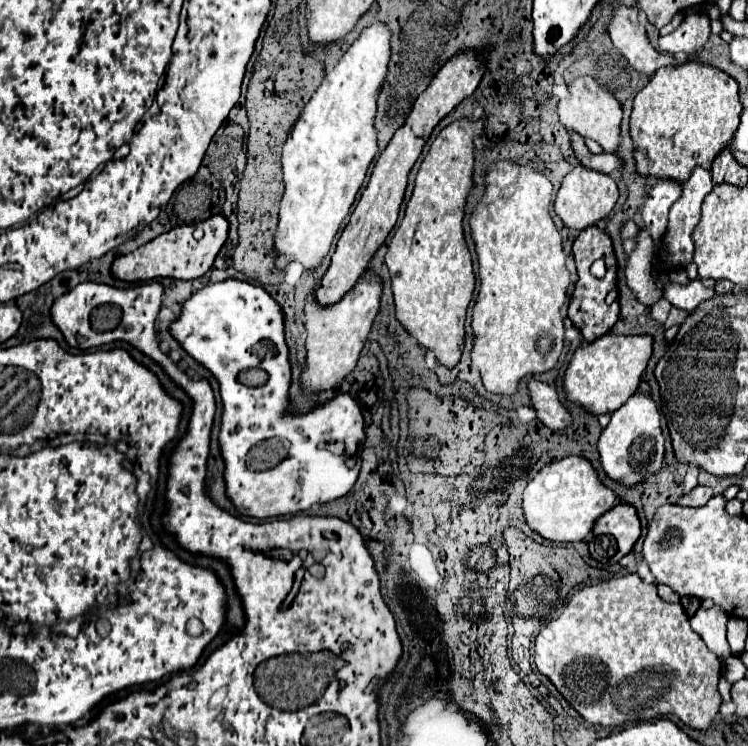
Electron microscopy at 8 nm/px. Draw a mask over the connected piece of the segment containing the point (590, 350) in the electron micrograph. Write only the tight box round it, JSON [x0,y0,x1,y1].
[564,333,654,415]

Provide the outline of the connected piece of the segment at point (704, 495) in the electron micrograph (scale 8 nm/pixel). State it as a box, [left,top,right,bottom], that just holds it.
[678,485,714,507]

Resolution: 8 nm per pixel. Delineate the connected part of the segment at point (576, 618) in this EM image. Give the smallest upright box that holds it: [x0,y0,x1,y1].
[534,573,722,729]

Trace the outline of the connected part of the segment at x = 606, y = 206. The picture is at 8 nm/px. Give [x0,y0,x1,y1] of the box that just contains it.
[554,165,618,231]

